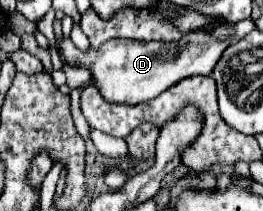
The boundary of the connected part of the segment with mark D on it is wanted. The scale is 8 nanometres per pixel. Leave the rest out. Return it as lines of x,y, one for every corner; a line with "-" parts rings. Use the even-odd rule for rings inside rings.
192,32
192,36
182,36
182,40
174,44
108,40
98,48
90,46
88,50
78,50
70,38
62,38
54,46
68,66
90,72
90,80
106,102
132,106
156,98
184,78
208,76
228,44
220,44
216,40
208,40
208,36
200,36
200,32

